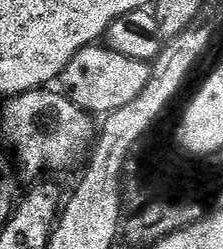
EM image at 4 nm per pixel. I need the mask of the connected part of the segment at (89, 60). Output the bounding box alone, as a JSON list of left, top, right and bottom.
[59,43,150,118]

